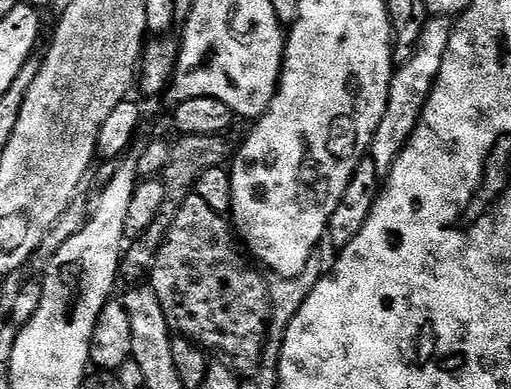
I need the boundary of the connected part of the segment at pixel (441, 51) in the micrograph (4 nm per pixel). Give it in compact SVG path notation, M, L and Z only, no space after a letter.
M429 17L427 24L422 28L422 36L418 36L418 44L414 48L410 60L399 63L392 71L386 112L382 116L382 124L378 124L378 128L374 132L370 147L370 157L374 160L374 164L382 176L387 175L388 169L410 140L410 136L422 116L426 100L430 96L438 72L442 68L442 60L446 56L446 48L450 44L453 25L452 18Z

